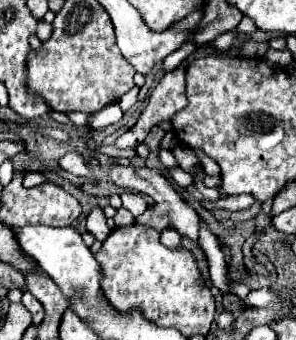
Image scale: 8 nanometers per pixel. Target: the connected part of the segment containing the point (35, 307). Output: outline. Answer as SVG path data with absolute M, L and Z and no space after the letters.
M24 290L22 304L30 310L30 314L32 314L32 322L34 322L34 324L40 324L40 322L42 322L42 318L44 318L44 308L42 308L40 300L36 300L28 290Z

